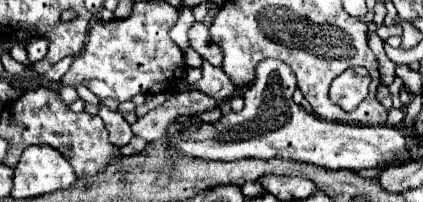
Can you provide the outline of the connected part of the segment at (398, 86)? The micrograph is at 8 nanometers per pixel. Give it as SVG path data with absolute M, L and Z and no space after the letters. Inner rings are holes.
M395 76L394 81L392 84L389 86L389 91L392 95L392 102L393 102L393 107L396 107L396 109L404 109L404 105L400 103L400 91L403 88L403 81L400 79L400 77Z

